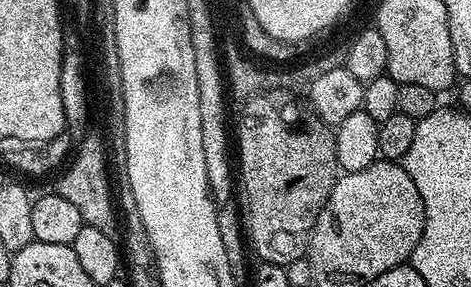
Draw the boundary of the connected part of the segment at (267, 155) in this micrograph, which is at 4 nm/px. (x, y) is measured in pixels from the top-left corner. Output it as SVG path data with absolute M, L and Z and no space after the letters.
M260 92L250 98L238 122L238 150L236 146L236 209L240 225L261 261L285 267L307 253L310 233L340 177L334 130L314 112L306 112L302 118L301 108L289 96L286 92Z

